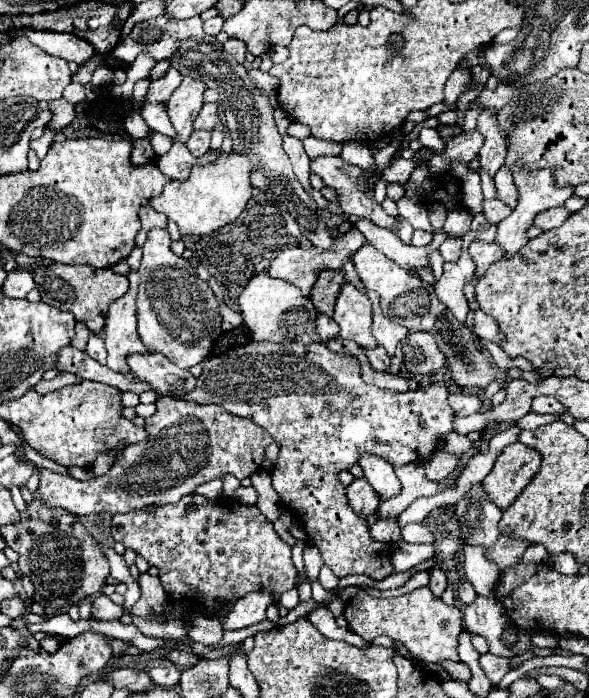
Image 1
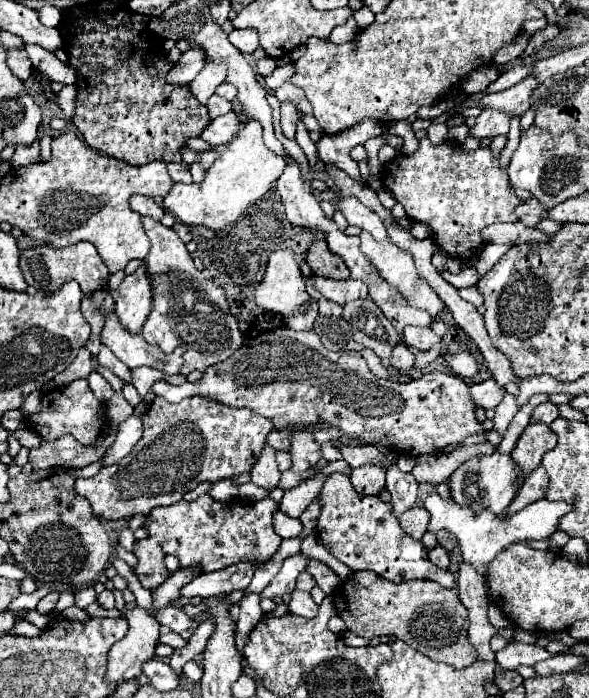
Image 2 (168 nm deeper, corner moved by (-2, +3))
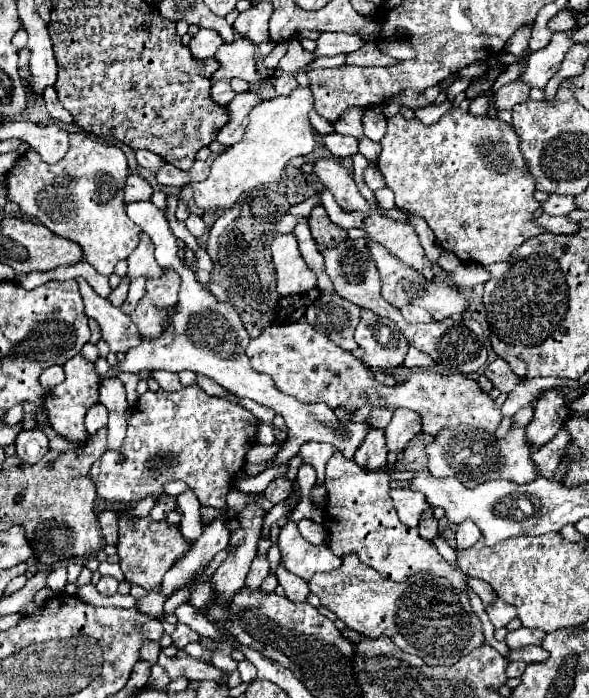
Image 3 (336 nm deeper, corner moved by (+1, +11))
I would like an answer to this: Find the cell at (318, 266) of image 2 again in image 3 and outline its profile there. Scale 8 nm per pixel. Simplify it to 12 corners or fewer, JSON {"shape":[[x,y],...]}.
{"shape":[[323,207],[309,215],[315,243],[323,247],[347,239],[347,231],[333,225]]}

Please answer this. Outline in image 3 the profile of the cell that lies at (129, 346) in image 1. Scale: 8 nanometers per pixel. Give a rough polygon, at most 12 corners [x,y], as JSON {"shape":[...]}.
{"shape":[[141,233],[129,255],[127,279],[161,277],[151,239]]}

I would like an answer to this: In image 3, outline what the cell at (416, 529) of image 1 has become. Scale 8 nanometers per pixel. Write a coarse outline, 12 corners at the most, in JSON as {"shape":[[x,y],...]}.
{"shape":[[393,489],[399,519],[417,527],[429,503],[411,489]]}

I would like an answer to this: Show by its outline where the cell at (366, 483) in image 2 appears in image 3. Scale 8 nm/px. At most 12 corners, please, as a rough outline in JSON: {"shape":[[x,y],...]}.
{"shape":[[371,429],[353,461],[369,471],[387,467],[383,429]]}

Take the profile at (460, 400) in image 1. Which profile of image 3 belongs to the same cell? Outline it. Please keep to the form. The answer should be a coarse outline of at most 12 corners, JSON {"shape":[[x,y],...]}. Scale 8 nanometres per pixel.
{"shape":[[501,357],[487,365],[485,375],[499,393],[521,379]]}

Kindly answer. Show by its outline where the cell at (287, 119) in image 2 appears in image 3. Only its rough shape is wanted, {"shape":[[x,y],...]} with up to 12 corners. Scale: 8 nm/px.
{"shape":[[281,73],[275,81],[277,95],[297,89],[293,73]]}

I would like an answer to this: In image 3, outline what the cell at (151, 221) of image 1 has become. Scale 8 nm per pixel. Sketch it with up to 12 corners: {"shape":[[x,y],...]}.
{"shape":[[131,173],[125,203],[151,201],[153,187]]}

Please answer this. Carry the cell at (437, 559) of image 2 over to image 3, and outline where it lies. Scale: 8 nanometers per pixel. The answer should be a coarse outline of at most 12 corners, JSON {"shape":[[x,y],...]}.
{"shape":[[433,509],[419,521],[419,533],[429,543],[439,537]]}

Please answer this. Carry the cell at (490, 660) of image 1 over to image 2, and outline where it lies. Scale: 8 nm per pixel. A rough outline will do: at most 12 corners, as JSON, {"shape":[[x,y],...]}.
{"shape":[[512,641],[496,653],[502,669],[536,665],[550,653],[542,645]]}

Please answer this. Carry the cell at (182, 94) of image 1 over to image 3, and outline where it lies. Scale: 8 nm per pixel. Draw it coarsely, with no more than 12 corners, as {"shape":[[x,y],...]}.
{"shape":[[235,37],[217,49],[219,79],[263,81],[255,67],[255,45]]}

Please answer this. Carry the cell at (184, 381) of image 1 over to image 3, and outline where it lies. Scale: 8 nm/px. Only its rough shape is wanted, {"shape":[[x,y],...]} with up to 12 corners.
{"shape":[[77,281],[85,313],[99,323],[113,353],[141,341],[137,325],[109,299]]}

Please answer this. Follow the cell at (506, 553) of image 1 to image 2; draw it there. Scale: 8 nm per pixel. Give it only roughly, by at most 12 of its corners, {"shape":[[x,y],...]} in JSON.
{"shape":[[544,467],[524,479],[510,513],[524,509],[528,503],[542,499],[548,489]]}

